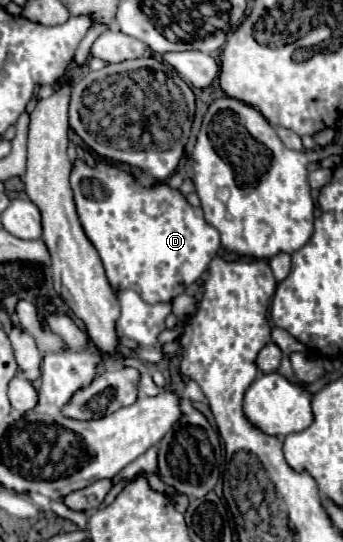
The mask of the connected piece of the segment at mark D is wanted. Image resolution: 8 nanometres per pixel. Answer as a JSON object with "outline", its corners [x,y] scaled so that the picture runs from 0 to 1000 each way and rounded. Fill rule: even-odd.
{"outline":[[[219,297],[207,315],[207,349],[242,426],[277,452],[324,530],[388,533],[423,559],[499,555],[504,548],[516,548],[528,533],[539,537],[545,526],[569,522],[586,511],[586,504],[603,496],[609,482],[644,456],[638,426],[598,408],[592,386],[557,382],[539,363],[522,352],[499,349],[487,338],[458,338],[429,349],[411,345],[376,319],[324,301],[294,297],[277,308],[259,308],[242,297]]]}

